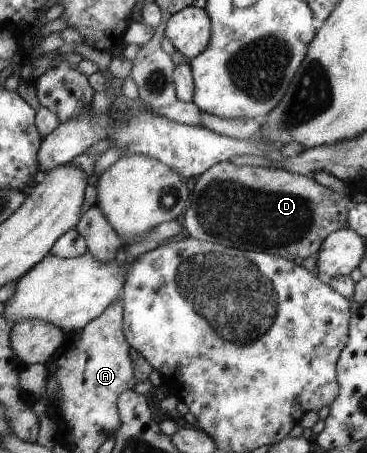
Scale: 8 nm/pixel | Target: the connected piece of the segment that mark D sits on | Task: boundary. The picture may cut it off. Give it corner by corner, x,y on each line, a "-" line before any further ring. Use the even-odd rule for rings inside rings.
221,161
198,176
193,186
192,206
181,222
189,236
200,241
219,243
242,251
257,251
295,260
315,257
333,231
348,228
351,197
336,193
316,181
312,176
287,172
275,167
237,166

